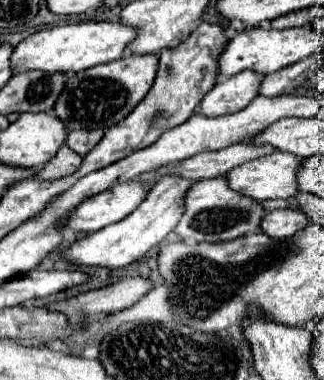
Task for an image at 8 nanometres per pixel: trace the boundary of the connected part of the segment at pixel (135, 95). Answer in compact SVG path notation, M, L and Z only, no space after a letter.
M128 55L112 63L96 65L88 71L74 73L66 79L62 93L58 95L52 113L64 121L66 129L110 129L122 121L150 91L158 67L158 55Z

